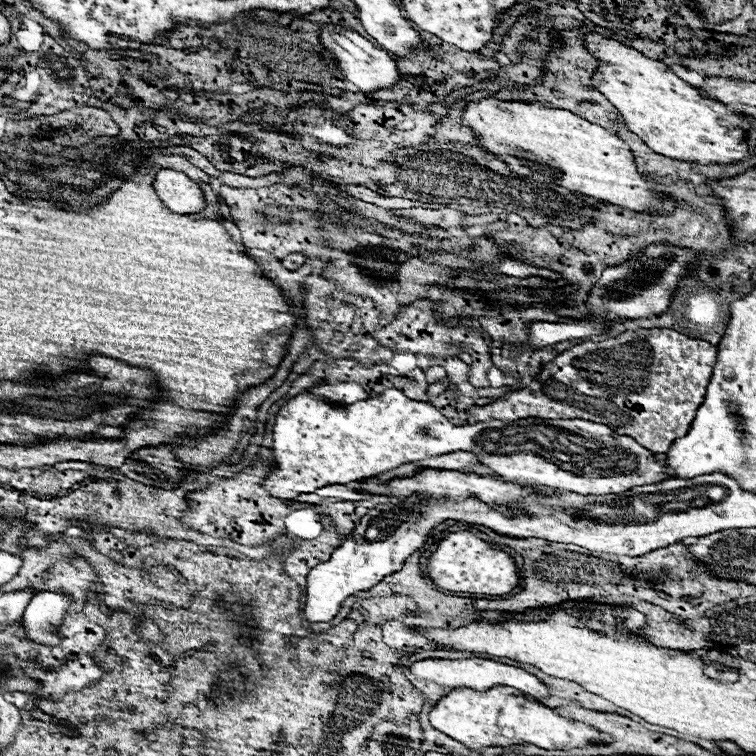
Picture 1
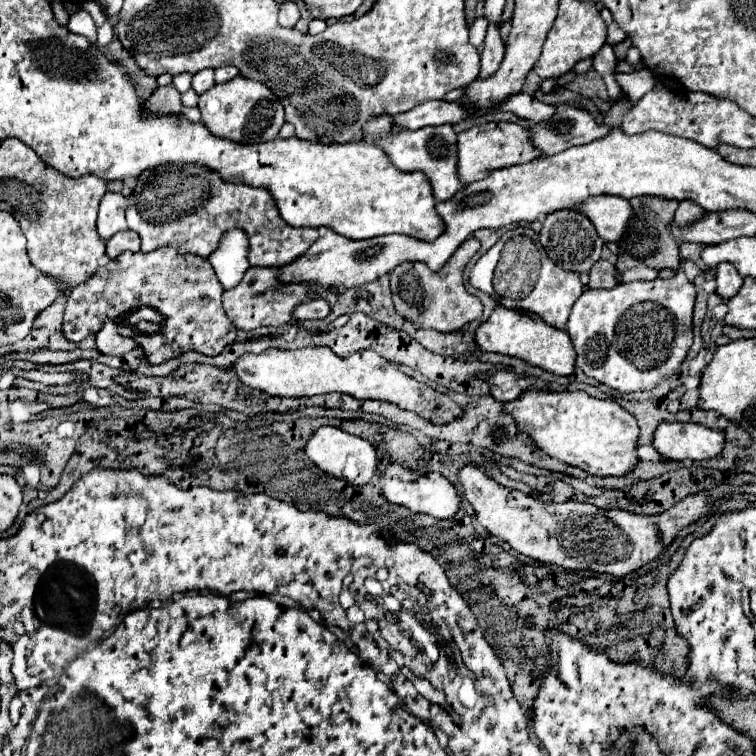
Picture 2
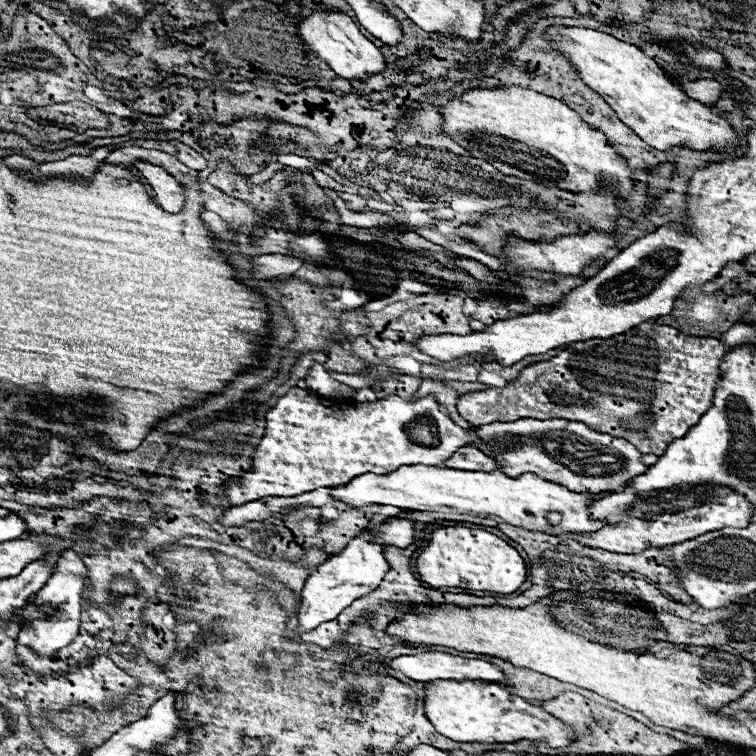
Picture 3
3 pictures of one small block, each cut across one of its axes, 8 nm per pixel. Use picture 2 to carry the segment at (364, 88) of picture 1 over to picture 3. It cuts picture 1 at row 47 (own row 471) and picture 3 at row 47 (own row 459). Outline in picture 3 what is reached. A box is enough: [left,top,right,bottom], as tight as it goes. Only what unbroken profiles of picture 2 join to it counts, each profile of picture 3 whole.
[298,10,386,80]

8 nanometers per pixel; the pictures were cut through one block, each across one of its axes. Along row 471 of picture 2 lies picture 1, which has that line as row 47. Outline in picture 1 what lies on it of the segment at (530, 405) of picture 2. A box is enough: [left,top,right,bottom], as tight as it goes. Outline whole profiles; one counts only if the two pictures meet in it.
[584,32,752,164]

